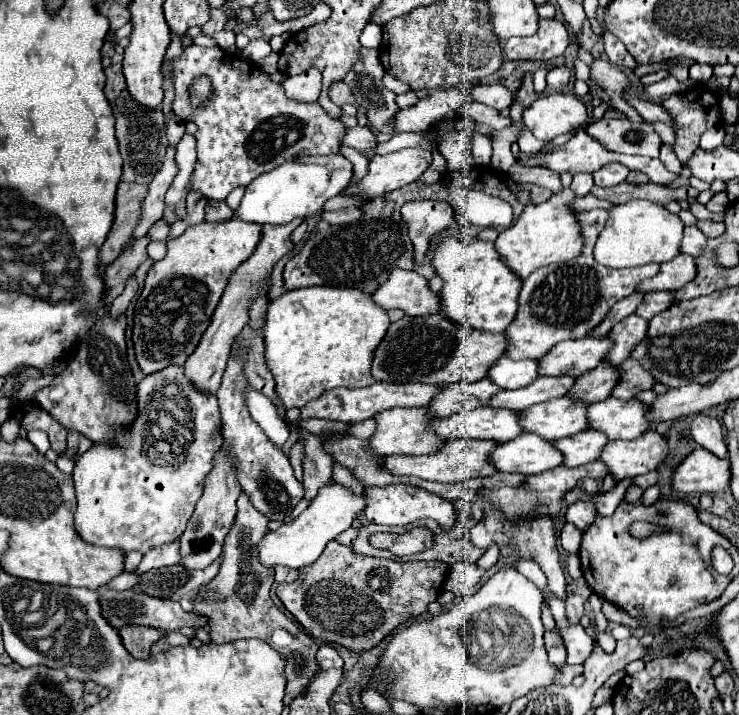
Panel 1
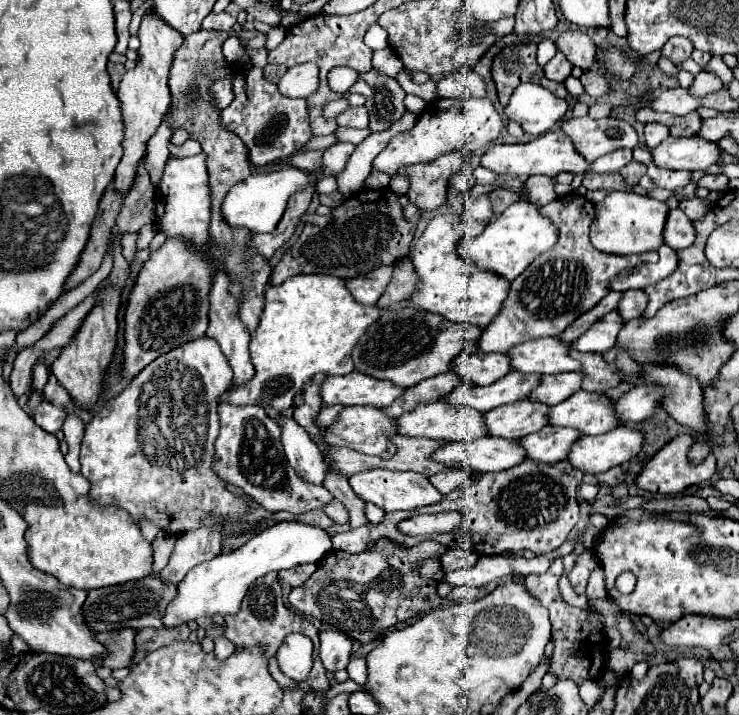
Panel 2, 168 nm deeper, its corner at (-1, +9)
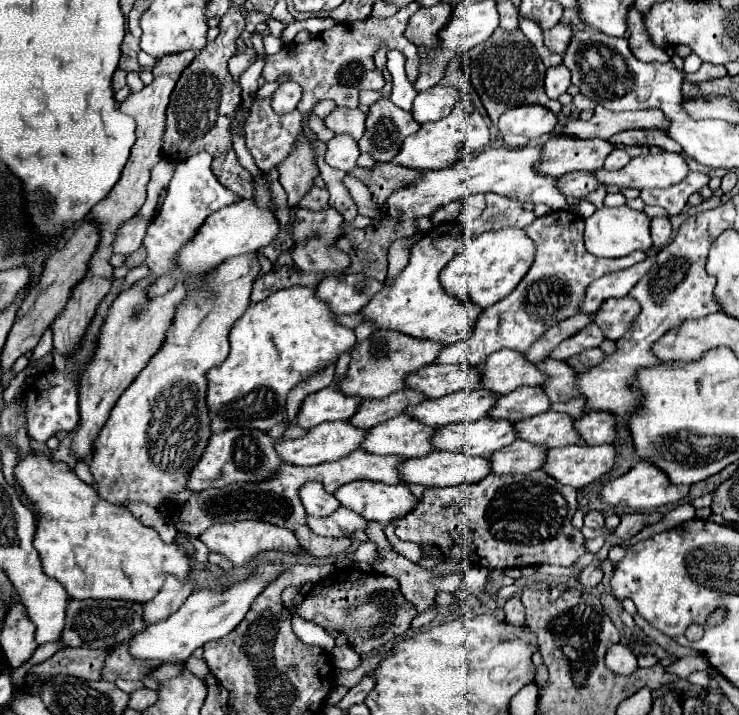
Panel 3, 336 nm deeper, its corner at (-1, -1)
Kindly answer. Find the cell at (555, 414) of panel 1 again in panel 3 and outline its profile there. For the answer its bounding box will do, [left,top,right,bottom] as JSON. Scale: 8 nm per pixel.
[432,418,516,458]

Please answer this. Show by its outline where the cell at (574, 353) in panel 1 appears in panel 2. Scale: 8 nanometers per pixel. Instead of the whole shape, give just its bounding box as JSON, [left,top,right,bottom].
[508,338,582,374]

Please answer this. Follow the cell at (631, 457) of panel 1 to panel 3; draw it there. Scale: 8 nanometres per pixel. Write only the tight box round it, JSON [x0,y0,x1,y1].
[544,444,616,490]

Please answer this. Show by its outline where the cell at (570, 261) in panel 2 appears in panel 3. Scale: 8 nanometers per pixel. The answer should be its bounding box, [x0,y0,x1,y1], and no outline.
[436,210,646,366]

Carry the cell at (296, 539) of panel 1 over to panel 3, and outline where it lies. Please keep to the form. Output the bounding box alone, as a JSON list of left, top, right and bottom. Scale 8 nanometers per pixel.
[128,564,282,662]

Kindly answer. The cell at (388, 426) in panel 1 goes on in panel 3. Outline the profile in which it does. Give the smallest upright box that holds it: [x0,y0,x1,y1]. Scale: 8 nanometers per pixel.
[276,422,364,466]

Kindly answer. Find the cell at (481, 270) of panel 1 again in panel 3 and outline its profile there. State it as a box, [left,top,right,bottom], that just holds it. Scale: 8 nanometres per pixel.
[360,224,482,344]

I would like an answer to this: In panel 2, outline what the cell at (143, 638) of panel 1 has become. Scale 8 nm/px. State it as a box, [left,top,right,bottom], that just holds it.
[96,628,136,670]

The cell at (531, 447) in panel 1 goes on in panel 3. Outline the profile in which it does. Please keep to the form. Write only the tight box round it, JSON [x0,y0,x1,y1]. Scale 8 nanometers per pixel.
[398,452,490,486]

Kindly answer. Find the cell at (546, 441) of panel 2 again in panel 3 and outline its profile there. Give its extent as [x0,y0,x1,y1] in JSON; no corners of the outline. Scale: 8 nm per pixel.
[490,440,546,474]

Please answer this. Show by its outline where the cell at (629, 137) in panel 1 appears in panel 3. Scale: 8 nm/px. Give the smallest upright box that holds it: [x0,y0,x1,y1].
[534,134,614,178]

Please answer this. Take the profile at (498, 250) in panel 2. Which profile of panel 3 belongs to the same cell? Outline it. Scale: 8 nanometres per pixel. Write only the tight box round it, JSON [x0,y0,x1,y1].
[440,228,534,308]

